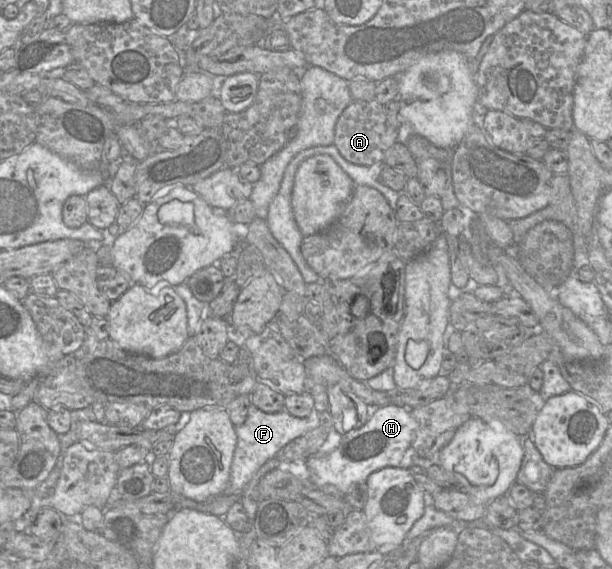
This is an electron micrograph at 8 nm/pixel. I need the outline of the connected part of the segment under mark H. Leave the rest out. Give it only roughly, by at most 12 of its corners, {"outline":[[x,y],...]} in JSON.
{"outline":[[380,406],[329,454],[306,459],[310,481],[346,494],[398,467],[416,421]]}

